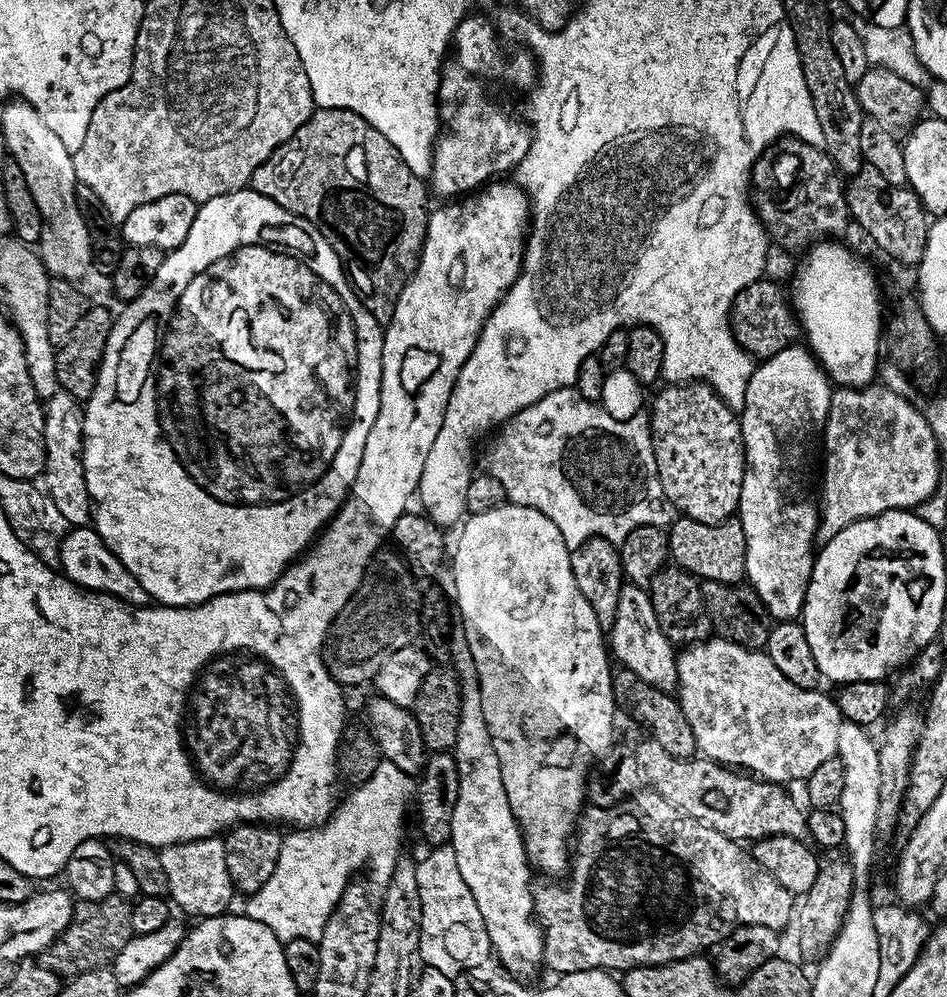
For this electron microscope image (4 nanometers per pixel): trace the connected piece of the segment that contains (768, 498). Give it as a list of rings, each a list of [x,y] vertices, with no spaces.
[[[793,346],[774,354],[769,360],[759,361],[753,367],[752,377],[746,386],[746,402],[738,412],[745,462],[738,519],[748,539],[744,575],[763,602],[769,617],[776,622],[796,620],[803,613],[804,595],[808,589],[808,579],[812,577],[812,539],[818,536],[817,505],[815,508],[810,501],[804,500],[804,488],[796,481],[796,464],[788,460],[788,456],[806,455],[808,443],[821,435],[833,391],[828,373],[821,368],[811,351],[804,346]]]

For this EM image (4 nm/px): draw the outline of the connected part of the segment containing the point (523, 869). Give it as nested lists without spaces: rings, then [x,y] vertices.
[[[453,628],[452,660],[456,663],[454,671],[460,681],[460,721],[454,749],[458,768],[458,802],[454,806],[450,843],[454,848],[454,854],[457,855],[462,879],[469,886],[478,904],[479,913],[485,919],[486,932],[489,934],[491,951],[495,959],[500,959],[501,966],[512,976],[532,976],[544,964],[544,934],[534,911],[534,887],[532,888],[531,876],[533,873],[530,871],[528,853],[524,850],[524,837],[519,823],[514,818],[510,802],[506,798],[506,786],[502,786],[502,766],[498,762],[498,754],[494,750],[494,742],[490,738],[490,730],[482,714],[480,679],[476,677],[474,658],[470,654],[470,646],[464,637],[463,628]]]

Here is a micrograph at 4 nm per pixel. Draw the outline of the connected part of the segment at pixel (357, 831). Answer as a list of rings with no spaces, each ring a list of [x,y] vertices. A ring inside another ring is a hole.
[[[381,759],[374,774],[370,774],[370,778],[366,778],[361,784],[355,785],[351,789],[353,792],[345,800],[343,797],[339,808],[327,822],[307,830],[289,831],[289,836],[283,837],[274,874],[270,874],[270,880],[266,882],[266,886],[262,886],[262,890],[247,897],[248,905],[242,908],[243,915],[262,922],[281,942],[292,940],[295,936],[319,941],[328,916],[336,908],[340,896],[355,877],[352,875],[359,868],[364,868],[368,864],[378,885],[384,886],[388,883],[397,860],[402,856],[400,835],[404,832],[404,807],[407,804],[409,807],[413,788],[414,780],[409,773],[394,766],[394,762]]]

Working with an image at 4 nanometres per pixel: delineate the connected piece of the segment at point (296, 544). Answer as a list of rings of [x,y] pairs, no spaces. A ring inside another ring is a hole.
[[[251,187],[242,188],[240,191],[230,194],[222,194],[217,200],[203,201],[196,209],[194,226],[190,226],[190,234],[186,234],[182,246],[173,248],[165,255],[162,266],[158,266],[158,274],[154,274],[154,278],[144,287],[142,294],[138,294],[138,298],[127,301],[123,305],[124,313],[121,316],[119,313],[113,319],[110,338],[106,342],[106,350],[100,363],[100,373],[96,379],[96,385],[90,398],[83,405],[84,469],[86,470],[86,486],[94,505],[94,527],[102,538],[102,542],[106,542],[106,546],[120,559],[122,566],[126,566],[126,570],[130,570],[130,574],[134,574],[134,578],[138,578],[142,590],[146,590],[148,597],[157,605],[170,608],[190,608],[194,604],[201,604],[210,598],[222,595],[226,589],[266,590],[274,580],[278,579],[280,573],[315,541],[329,519],[336,515],[336,509],[343,504],[345,495],[352,489],[352,477],[358,474],[362,450],[366,450],[366,434],[370,434],[370,426],[374,426],[374,418],[380,405],[379,395],[344,394],[344,398],[330,398],[330,376],[318,366],[318,360],[309,356],[296,356],[293,360],[286,360],[286,392],[300,394],[302,410],[308,410],[310,418],[314,422],[326,420],[326,436],[320,436],[324,432],[320,432],[320,428],[316,424],[314,424],[314,430],[310,430],[310,434],[308,434],[308,430],[296,428],[294,420],[298,418],[298,414],[280,414],[278,440],[270,440],[270,444],[266,448],[236,446],[230,442],[230,428],[222,430],[219,427],[215,411],[212,409],[212,393],[215,390],[224,390],[222,386],[218,386],[217,380],[217,376],[222,373],[221,360],[152,360],[152,339],[156,336],[156,324],[160,324],[160,316],[168,316],[172,313],[182,290],[186,290],[186,282],[190,282],[190,278],[194,278],[202,270],[206,270],[206,266],[218,262],[218,258],[226,258],[226,254],[244,246],[244,240],[256,240],[256,236],[260,236],[260,232],[264,232],[264,236],[272,236],[272,240],[295,238],[296,241],[302,242],[303,249],[315,251],[316,244],[318,244],[317,237],[307,227],[304,227],[305,229],[295,228],[294,225],[288,224],[288,220],[290,221],[290,214],[285,208],[278,206],[270,198],[252,191]],[[218,480],[220,480],[220,494],[216,494],[216,490],[214,490],[218,486]],[[224,548],[240,548],[240,556],[224,556]]]

